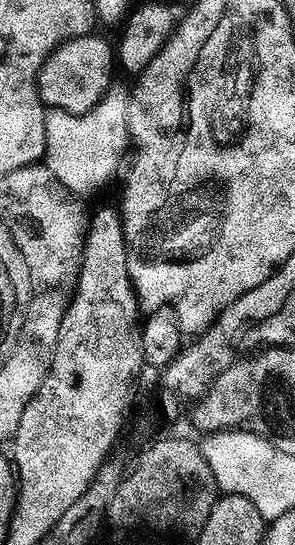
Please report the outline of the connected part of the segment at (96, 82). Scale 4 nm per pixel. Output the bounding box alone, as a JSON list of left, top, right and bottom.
[35,32,113,114]

